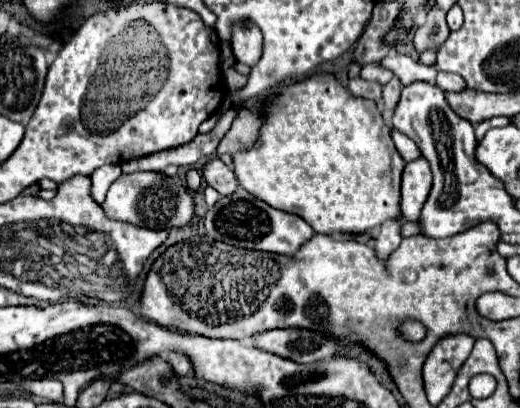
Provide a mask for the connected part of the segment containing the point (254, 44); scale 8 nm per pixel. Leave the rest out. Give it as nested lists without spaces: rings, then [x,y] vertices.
[[[236,24],[232,28],[232,50],[238,62],[254,66],[262,56],[262,32],[256,24]]]

